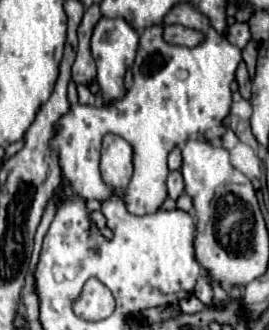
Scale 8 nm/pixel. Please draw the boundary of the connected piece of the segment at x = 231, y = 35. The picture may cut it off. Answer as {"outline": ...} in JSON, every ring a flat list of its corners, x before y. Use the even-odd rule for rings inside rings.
{"outline":[[232,24,232,26,228,26,228,30,224,32,226,34,226,38,232,42,232,44,236,44,238,48,244,48,248,42,250,42,250,30,248,30,248,24]]}

